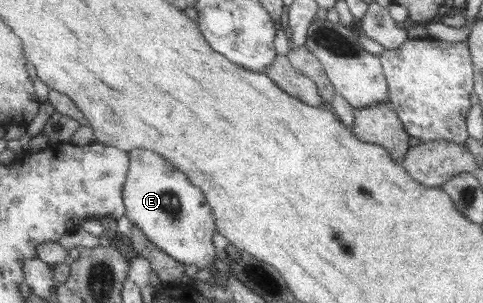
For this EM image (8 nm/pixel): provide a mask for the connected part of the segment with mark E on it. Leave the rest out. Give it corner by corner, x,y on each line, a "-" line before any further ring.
139,148
131,151
130,156
132,159
130,174
124,187
127,216
149,236
153,243
162,247
167,254
178,261
185,265
196,265
199,269
210,267
215,261
215,247
213,247
215,225
213,225
212,207
207,203
206,192
191,183
187,172
177,169
171,161
167,161
157,151

